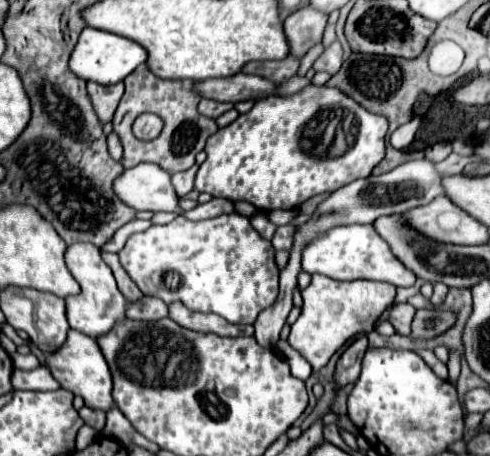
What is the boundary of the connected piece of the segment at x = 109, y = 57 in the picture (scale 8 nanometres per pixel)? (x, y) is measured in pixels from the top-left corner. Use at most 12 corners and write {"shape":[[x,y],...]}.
{"shape":[[88,26],[70,70],[100,84],[146,64],[138,42]]}

